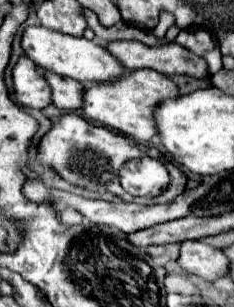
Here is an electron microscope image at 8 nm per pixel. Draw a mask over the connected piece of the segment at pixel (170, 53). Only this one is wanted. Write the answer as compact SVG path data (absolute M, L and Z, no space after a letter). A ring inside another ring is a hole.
M109 41L105 49L129 71L147 67L163 75L179 73L195 79L203 79L209 75L207 63L199 55L177 43L149 47L139 41Z

